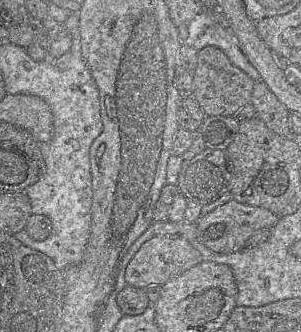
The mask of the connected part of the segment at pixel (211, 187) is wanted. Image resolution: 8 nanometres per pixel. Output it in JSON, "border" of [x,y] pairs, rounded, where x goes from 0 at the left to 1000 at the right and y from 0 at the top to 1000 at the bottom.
{"border":[[[684,446],[635,482],[611,482],[591,527],[598,584],[664,617],[711,608],[761,575],[748,452]]]}

